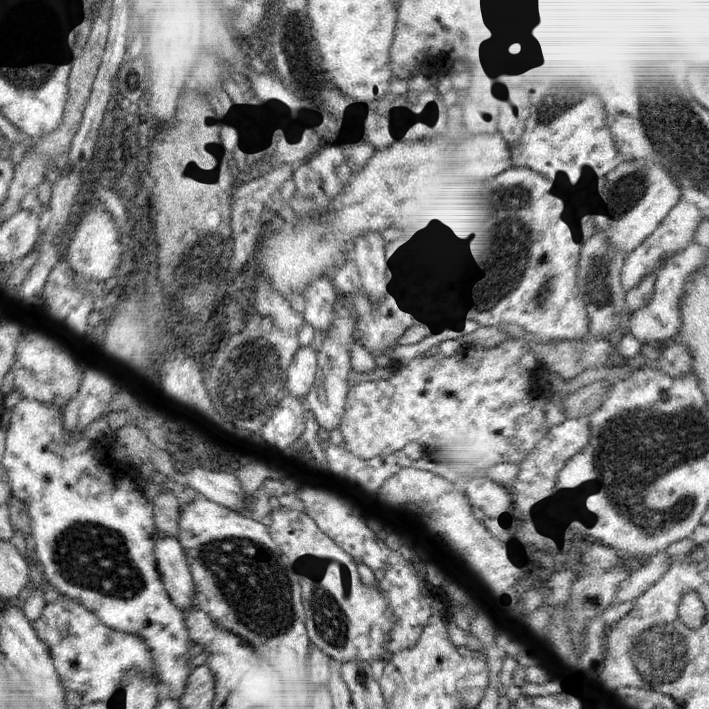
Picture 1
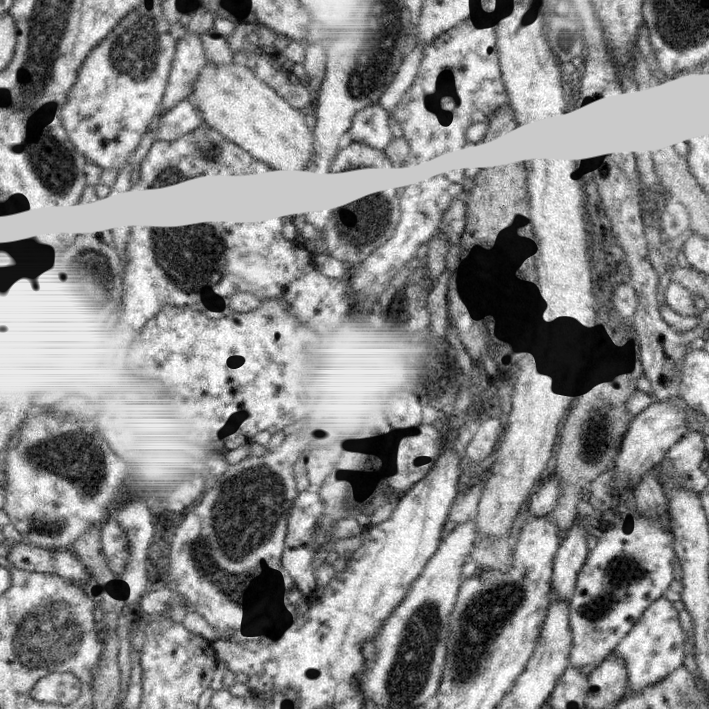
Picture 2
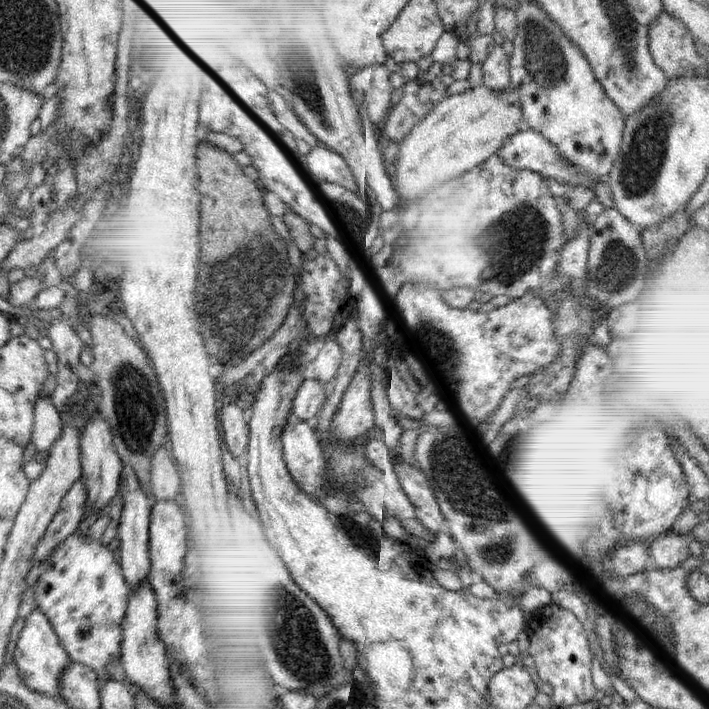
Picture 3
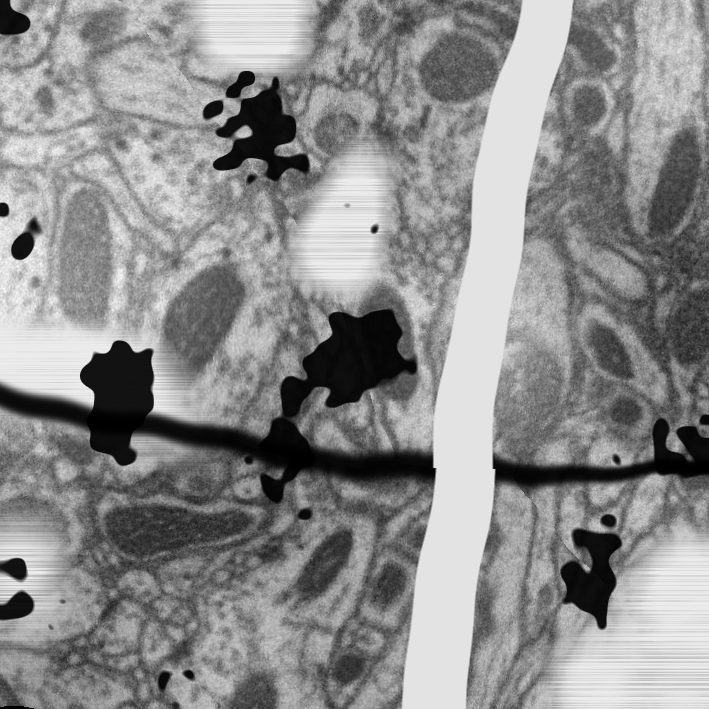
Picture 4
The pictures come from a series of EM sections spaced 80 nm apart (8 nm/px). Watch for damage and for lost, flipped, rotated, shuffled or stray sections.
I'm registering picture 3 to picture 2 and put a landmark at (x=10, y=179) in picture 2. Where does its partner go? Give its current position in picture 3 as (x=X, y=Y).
(x=683, y=192)

